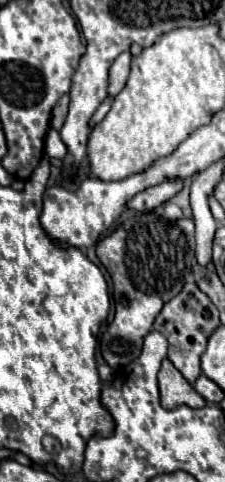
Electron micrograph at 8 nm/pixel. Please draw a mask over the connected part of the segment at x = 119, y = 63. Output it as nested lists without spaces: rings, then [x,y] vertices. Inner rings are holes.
[[[123,52],[111,64],[111,70],[109,70],[109,88],[123,88],[125,82],[127,82],[127,76],[129,76],[129,68],[131,68],[131,52]]]

